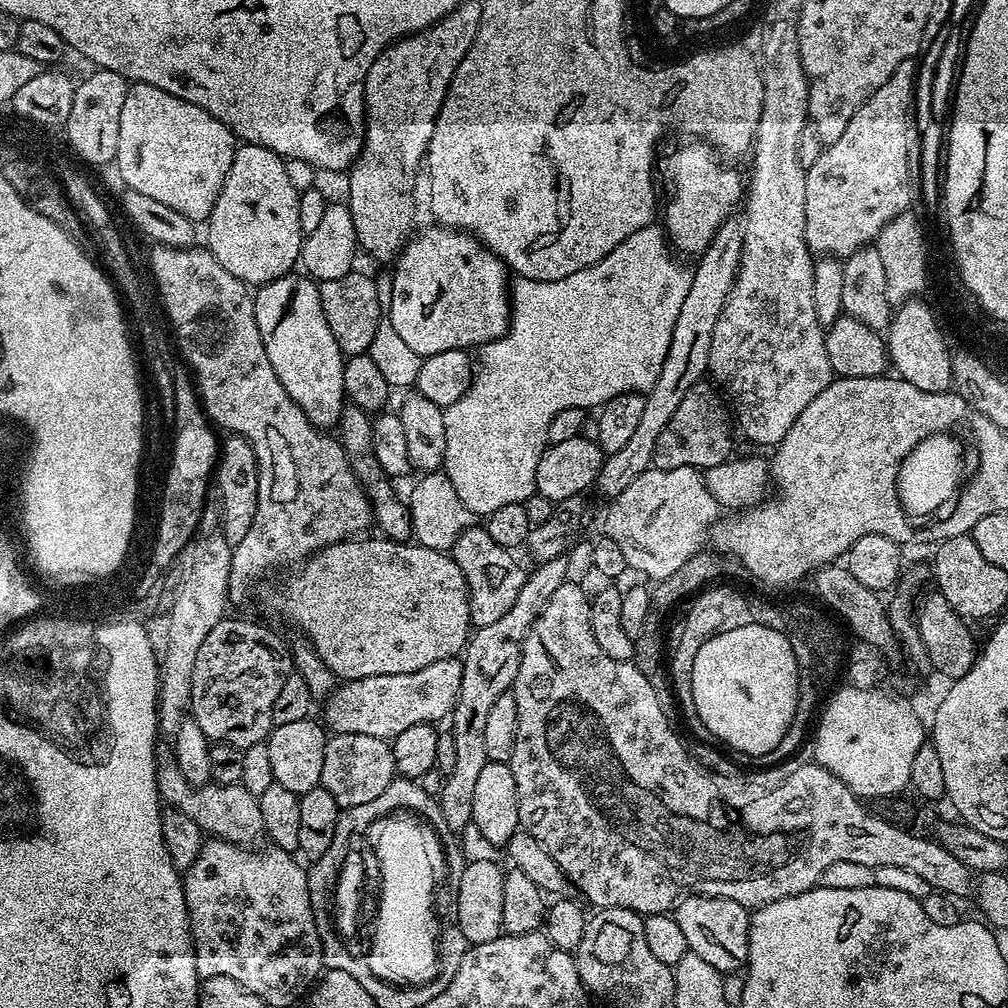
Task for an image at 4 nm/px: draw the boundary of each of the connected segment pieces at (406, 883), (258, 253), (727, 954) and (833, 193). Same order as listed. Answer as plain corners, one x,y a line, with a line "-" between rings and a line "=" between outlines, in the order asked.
402,806
379,819
376,828
372,828
371,844
376,844
380,856
384,856
384,880
378,884
380,905
376,908
376,925
372,928
372,945
366,953
366,963
373,974
388,984
417,988
431,982
437,974
438,917
434,893
438,887
438,872
436,876
432,868
439,869
442,864
438,834
434,834
423,814
410,806
=
241,143
236,149
236,153
232,159
232,165
226,174
226,182
218,194
218,202
214,202
214,210
208,215
206,221
206,227
208,227
208,241
206,241
206,247
208,251
214,254
214,258
218,258
218,262
222,262
222,267
224,267
225,270
230,270
230,274
234,274
234,278
238,278
243,284
249,286
259,286
266,282
272,282
274,278
282,278
283,276
289,275
289,273
297,267
300,251
304,245
304,237
306,234
302,230
302,222
298,222
298,202
300,201
300,193
296,192
294,190
294,185
290,183
290,178
286,175
284,161
285,157
278,155
277,152
270,150
266,146
=
683,896
674,905
674,915
678,926
686,937
686,946
690,952
698,954
698,958
710,962
714,970
722,974
740,972
748,963
750,950
749,909
738,902
721,896
=
915,59
904,60
886,83
878,86
874,94
846,122
846,130
838,142
827,145
817,161
806,170
806,242
817,257
835,256
847,258
860,248
869,247
886,222
909,211
918,200
920,191
920,133
916,121
916,73

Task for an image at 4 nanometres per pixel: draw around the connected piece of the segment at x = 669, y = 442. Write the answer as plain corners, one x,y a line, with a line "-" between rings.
700,381
682,398
677,412
670,418
669,425
662,430
661,437
654,446
654,468
674,470
686,465
688,468
703,470
731,459
734,444
732,418
725,399
711,387
713,388
713,385
709,381

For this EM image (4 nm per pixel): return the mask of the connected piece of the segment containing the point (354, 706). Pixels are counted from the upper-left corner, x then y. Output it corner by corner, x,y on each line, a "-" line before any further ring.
456,658
430,662
430,666
414,670
414,674
378,674
346,680
323,701
322,720
332,734
366,734
388,742
410,726
451,717
461,686
462,663

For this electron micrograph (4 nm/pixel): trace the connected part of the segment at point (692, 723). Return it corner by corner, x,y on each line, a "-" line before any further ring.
709,586
691,601
688,617
684,620
684,629
676,640
676,649
670,652
670,678
672,674
672,688
676,691
676,700
680,703
680,712
688,719
688,724
698,734
704,732
702,718
698,718
698,710
694,706
694,690
692,689
692,675
694,674
694,658
698,658
698,650
710,639
727,628
737,628
743,624
753,623
753,601
748,601
736,586

